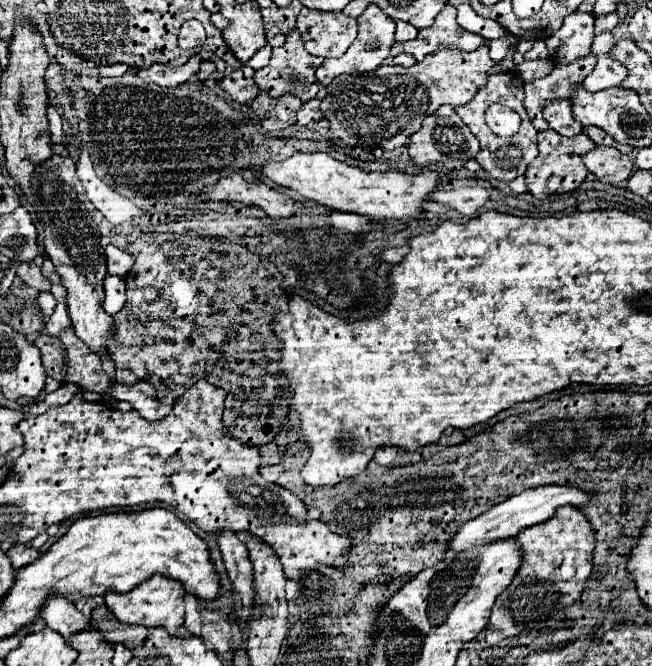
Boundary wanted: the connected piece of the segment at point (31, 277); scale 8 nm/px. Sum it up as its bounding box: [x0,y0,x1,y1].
[16,263,52,291]

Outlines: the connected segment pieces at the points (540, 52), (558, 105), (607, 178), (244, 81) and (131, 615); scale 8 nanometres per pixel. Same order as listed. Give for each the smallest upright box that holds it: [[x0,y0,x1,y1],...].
[[524,41,550,61],[544,101,582,137],[584,145,634,185],[220,65,258,103],[106,575,184,635]]

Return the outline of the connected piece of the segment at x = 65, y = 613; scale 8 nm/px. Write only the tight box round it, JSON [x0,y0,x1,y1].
[40,595,92,641]

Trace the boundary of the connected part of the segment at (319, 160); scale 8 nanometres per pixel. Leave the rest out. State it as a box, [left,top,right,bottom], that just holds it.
[262,153,440,219]

